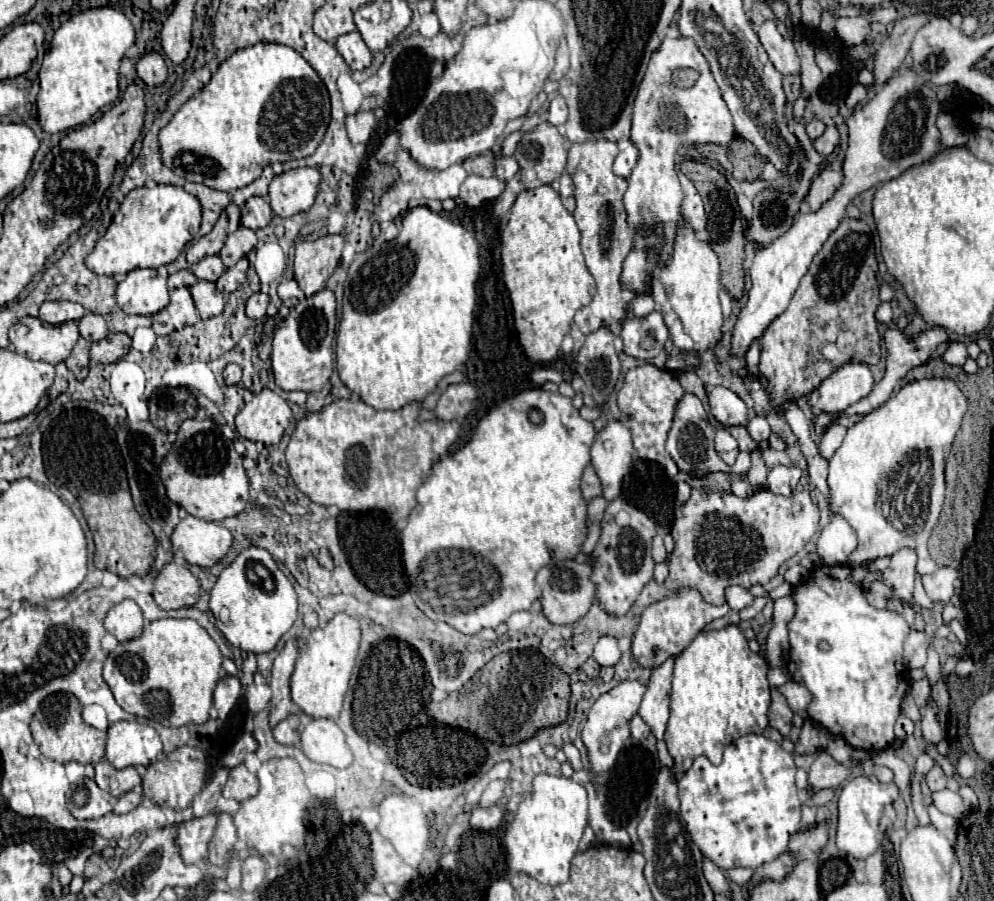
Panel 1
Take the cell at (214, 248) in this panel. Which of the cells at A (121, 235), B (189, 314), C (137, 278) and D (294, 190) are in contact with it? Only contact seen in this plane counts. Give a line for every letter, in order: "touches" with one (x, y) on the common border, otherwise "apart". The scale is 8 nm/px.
A: touches (190, 243)
B: apart
C: apart
D: apart

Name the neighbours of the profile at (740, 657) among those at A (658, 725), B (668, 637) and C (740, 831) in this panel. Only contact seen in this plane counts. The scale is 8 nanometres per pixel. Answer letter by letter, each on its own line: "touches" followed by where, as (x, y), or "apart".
A: touches (669, 697)
B: touches (688, 644)
C: touches (722, 753)

